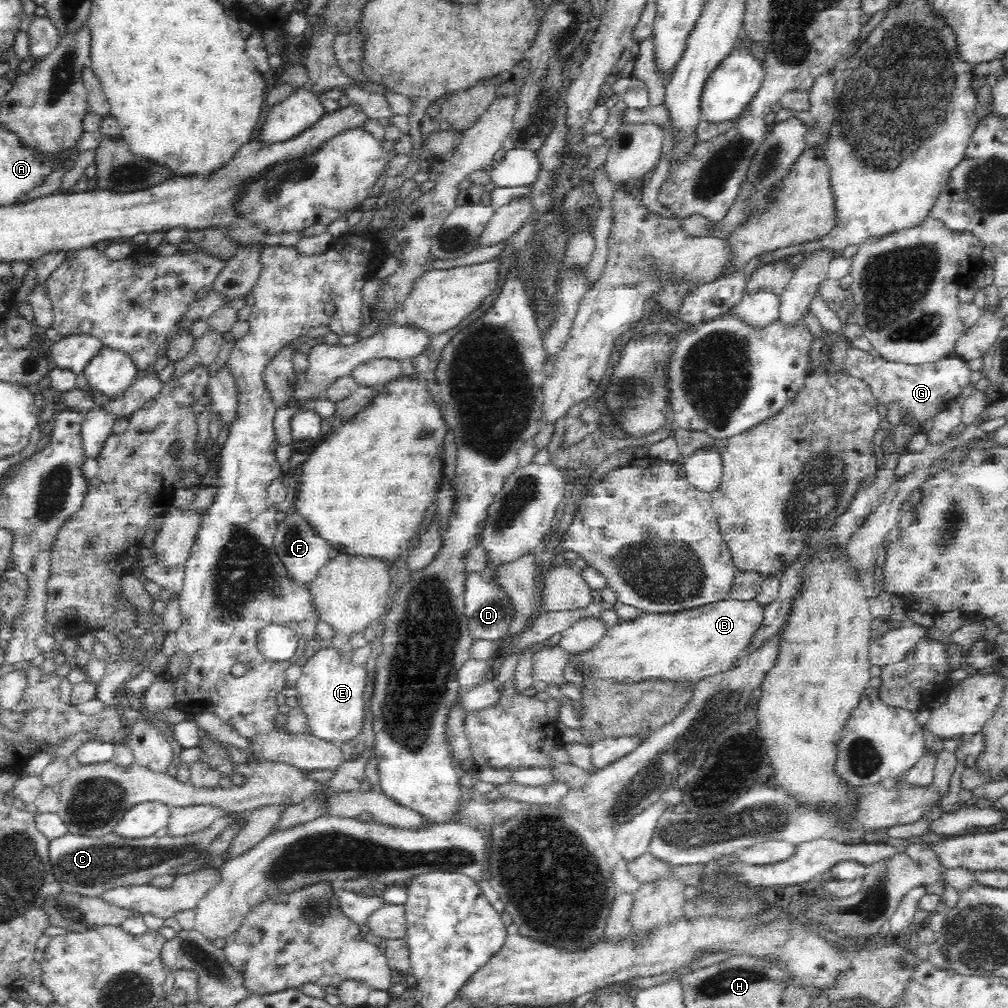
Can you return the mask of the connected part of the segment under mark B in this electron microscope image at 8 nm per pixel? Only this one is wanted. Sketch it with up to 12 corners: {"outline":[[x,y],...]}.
{"outline":[[756,599],[642,613],[571,656],[598,677],[689,682],[730,670]]}

